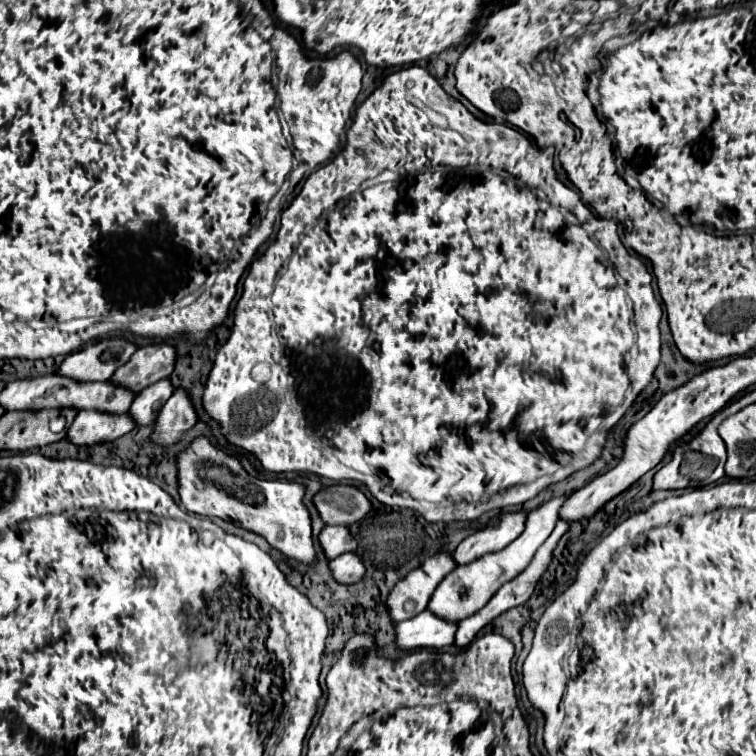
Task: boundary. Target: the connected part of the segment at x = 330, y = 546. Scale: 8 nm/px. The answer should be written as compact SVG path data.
M324 526L318 540L320 540L328 560L332 560L344 552L356 552L356 548L358 548L358 542L350 534L348 526Z

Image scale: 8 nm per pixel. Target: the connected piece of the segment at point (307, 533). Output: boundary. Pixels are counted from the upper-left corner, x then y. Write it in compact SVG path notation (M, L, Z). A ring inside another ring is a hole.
M198 436L186 450L178 452L176 470L178 494L184 510L200 516L216 516L222 520L230 518L236 526L262 536L272 548L282 552L286 558L296 560L298 564L314 566L318 562L312 542L312 528L308 518L310 514L304 504L304 484L258 480L242 468L236 456L216 448L206 436Z

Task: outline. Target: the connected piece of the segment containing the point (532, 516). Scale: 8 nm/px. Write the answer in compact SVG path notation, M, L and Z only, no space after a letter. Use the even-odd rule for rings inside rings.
M562 494L558 498L552 498L548 502L544 502L542 506L538 506L536 510L532 510L528 514L528 522L526 522L526 530L506 548L502 548L500 552L494 554L484 554L484 558L476 558L474 562L468 562L464 566L456 566L436 588L434 596L430 598L428 608L438 614L440 618L448 618L448 620L464 620L468 616L472 616L474 612L478 612L492 596L494 592L504 584L510 582L512 578L516 578L532 560L532 556L536 554L536 550L544 544L544 540L550 536L550 532L554 530L554 524L558 520L558 510L562 508L562 504L570 498L570 494Z

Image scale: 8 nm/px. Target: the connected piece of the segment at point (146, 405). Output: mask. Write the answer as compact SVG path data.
M162 378L160 382L142 390L130 406L130 412L134 414L132 418L136 420L136 424L146 426L146 424L156 422L160 408L166 404L166 400L172 396L172 392L174 392L174 386L172 386L170 378Z

